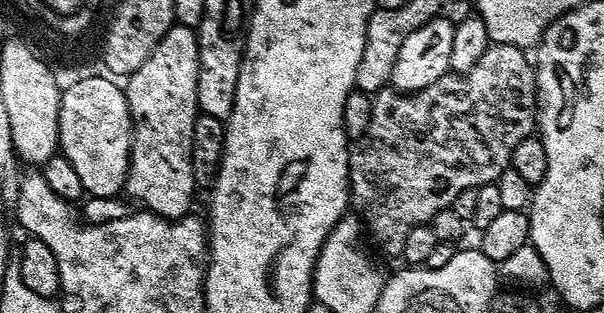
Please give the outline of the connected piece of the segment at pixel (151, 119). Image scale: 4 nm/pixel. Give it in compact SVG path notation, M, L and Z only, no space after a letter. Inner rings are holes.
M174 25L170 27L169 32L162 37L159 41L159 45L155 45L155 49L149 54L147 61L143 61L143 65L139 65L139 69L135 69L135 73L128 76L123 83L125 100L129 106L129 116L133 122L133 149L129 152L129 175L125 178L123 191L134 204L141 203L137 205L140 205L146 211L152 211L154 215L162 215L165 219L181 219L194 210L193 191L196 192L198 190L198 185L193 176L192 133L193 126L199 114L197 110L197 75L199 72L201 72L201 62L199 61L199 45L197 44L196 30L191 27Z

